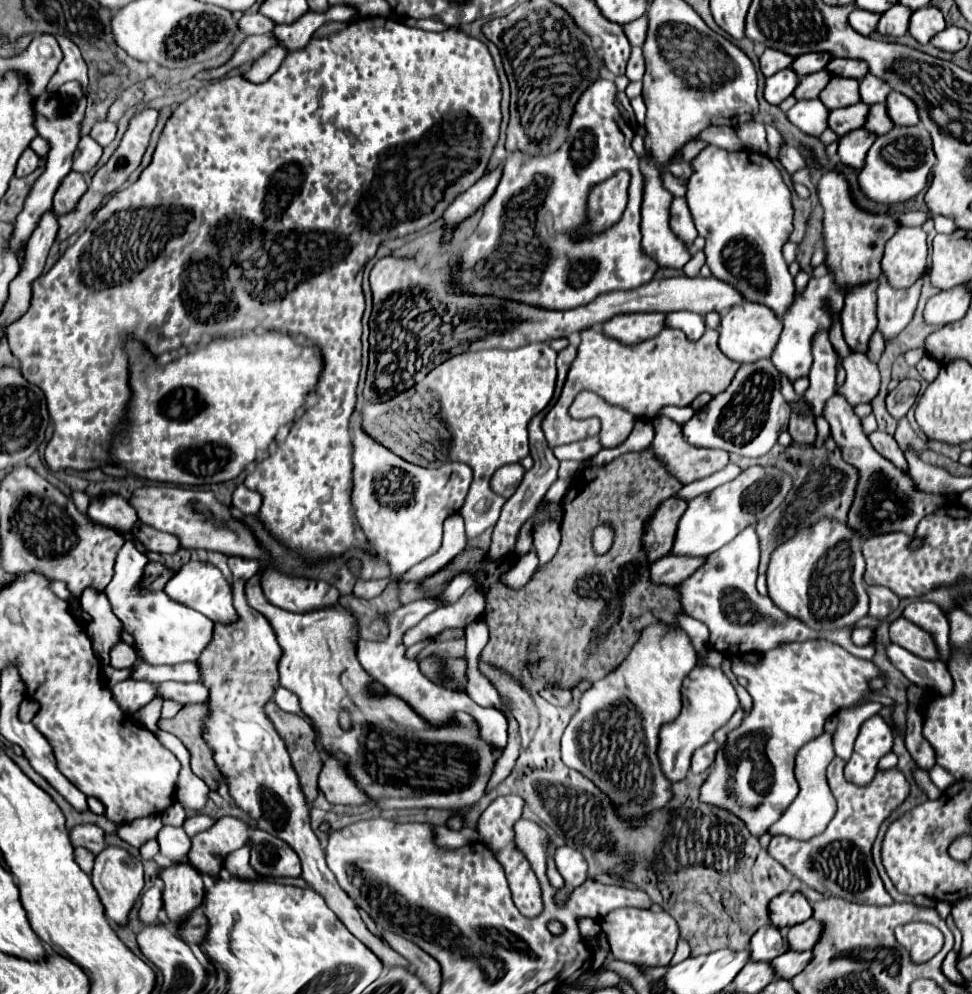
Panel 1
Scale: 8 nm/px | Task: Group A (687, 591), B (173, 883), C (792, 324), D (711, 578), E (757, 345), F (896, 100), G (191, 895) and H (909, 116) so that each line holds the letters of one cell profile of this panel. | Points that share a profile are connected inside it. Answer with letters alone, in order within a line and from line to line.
A D
B G
C
E
F H

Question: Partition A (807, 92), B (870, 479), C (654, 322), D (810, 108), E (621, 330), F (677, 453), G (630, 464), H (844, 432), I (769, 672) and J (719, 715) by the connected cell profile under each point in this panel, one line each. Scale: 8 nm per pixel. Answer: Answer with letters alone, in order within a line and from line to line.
A
B H
C E
D
F
G
I
J

